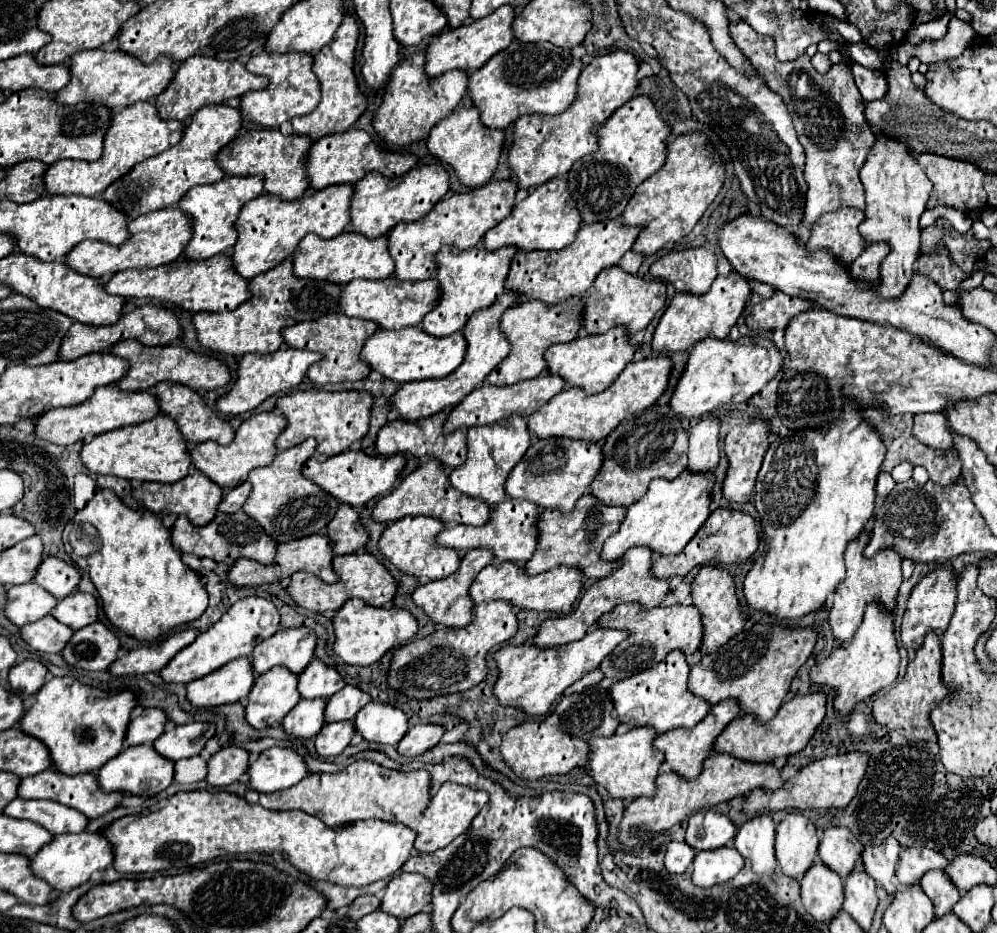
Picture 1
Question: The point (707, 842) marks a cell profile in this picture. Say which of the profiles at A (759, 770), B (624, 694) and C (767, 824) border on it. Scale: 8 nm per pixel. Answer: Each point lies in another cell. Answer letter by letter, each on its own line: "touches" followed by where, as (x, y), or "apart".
A: touches (699, 810)
B: apart
C: touches (735, 836)

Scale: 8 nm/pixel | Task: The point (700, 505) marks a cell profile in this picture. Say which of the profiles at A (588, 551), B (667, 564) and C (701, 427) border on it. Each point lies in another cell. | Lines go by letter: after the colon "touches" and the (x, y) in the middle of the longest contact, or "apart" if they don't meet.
A: touches (610, 536)
B: touches (687, 543)
C: touches (699, 471)

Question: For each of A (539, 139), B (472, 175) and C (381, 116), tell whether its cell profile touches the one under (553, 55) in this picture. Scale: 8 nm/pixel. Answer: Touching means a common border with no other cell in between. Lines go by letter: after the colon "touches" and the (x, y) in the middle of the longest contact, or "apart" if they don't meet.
A: touches (560, 112)
B: touches (482, 122)
C: touches (467, 83)

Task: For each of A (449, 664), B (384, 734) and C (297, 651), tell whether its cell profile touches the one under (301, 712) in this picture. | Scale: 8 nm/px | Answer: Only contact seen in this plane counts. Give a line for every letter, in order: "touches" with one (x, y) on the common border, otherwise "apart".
A: apart
B: apart
C: apart

